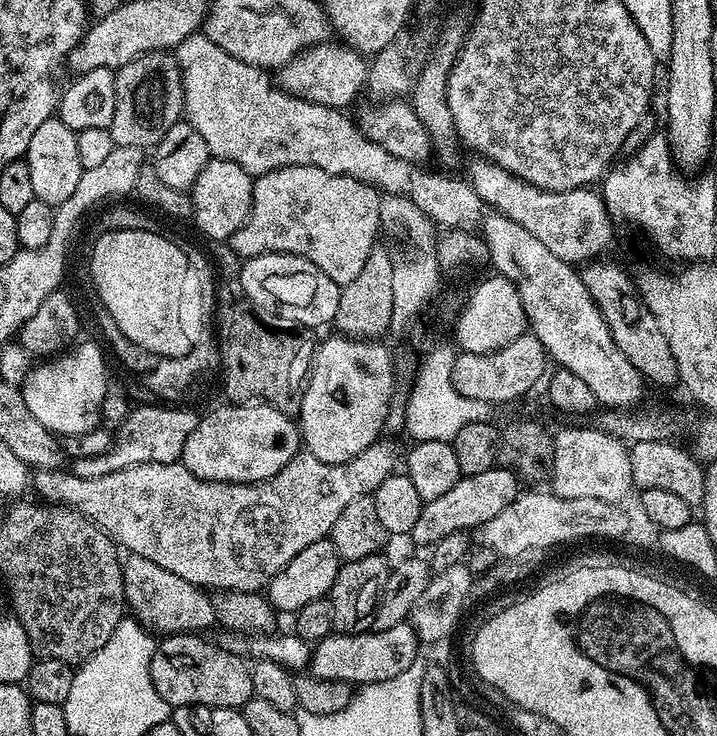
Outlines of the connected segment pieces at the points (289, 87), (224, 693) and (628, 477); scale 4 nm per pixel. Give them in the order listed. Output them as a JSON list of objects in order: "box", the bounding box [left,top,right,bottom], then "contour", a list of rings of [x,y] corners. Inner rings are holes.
[{"box":[278,42,369,110],"contour":[[[343,42],[315,44],[298,53],[290,62],[278,69],[280,89],[303,100],[341,110],[356,100],[368,83],[369,61]]]},{"box":[150,632,253,709],"contour":[[[177,632],[165,635],[157,643],[150,662],[154,690],[158,690],[160,697],[172,708],[201,704],[243,709],[244,703],[253,697],[249,661],[244,661],[240,654],[226,650],[219,643],[211,644],[204,638],[200,634]]]},{"box":[550,426,634,504],"contour":[[[595,426],[589,428],[564,428],[554,436],[554,466],[552,467],[552,474],[550,477],[550,491],[554,496],[561,496],[562,498],[598,498],[605,500],[608,504],[616,504],[620,499],[627,494],[628,491],[633,491],[634,485],[632,483],[632,467],[630,466],[630,458],[628,457],[630,448],[623,440],[614,438],[610,434],[600,431]]]}]

